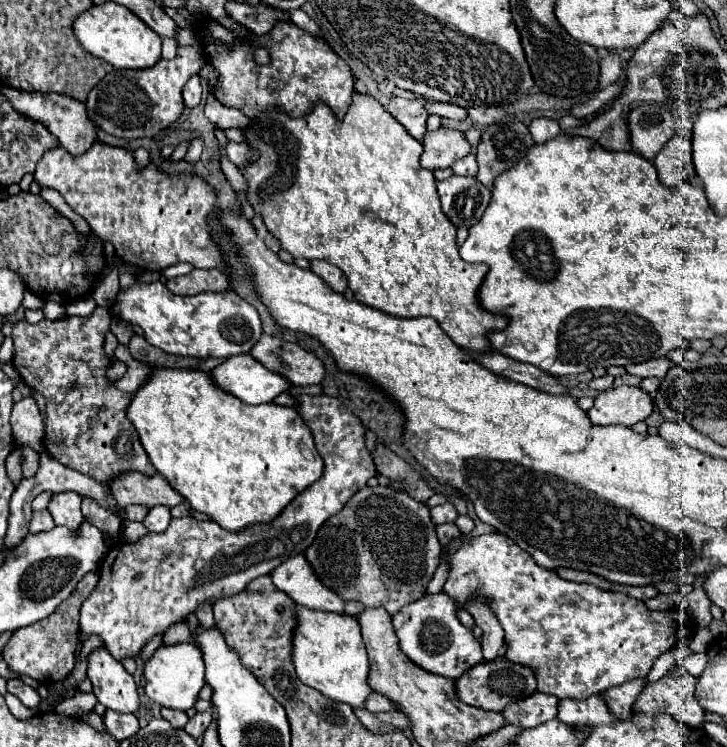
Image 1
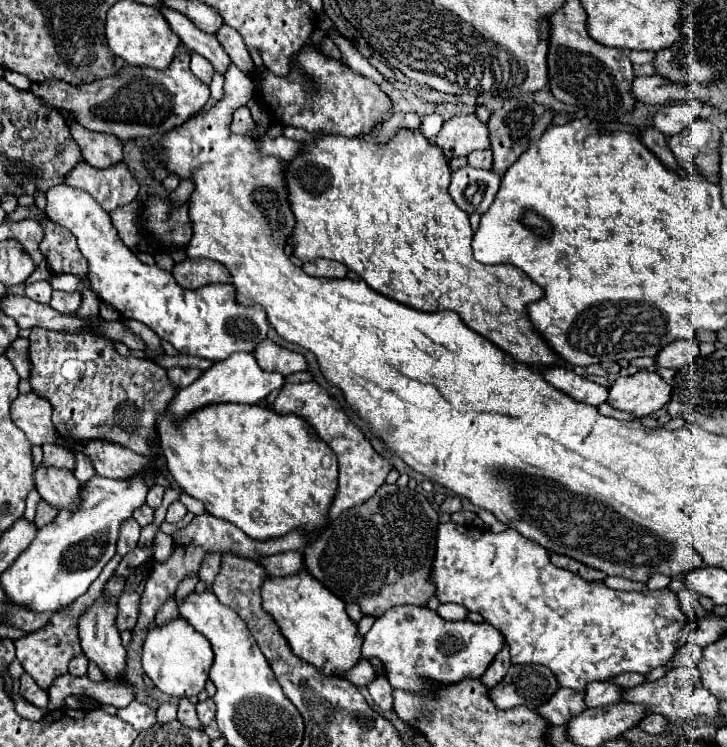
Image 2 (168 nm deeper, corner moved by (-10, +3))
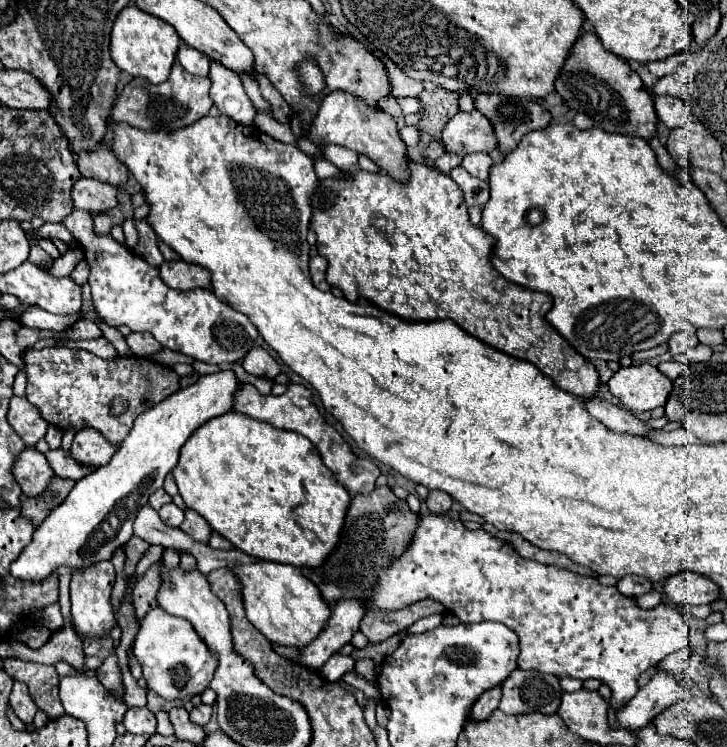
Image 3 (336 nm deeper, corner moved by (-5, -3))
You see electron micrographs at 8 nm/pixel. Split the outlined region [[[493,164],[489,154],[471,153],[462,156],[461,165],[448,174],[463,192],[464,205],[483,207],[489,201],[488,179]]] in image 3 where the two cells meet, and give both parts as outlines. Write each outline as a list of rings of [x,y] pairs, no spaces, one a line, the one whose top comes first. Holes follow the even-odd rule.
[[[471,153],[462,156],[461,165],[467,173],[479,180],[488,181],[491,167],[494,162],[489,154]]]
[[[456,166],[448,176],[459,185],[460,191],[464,195],[464,205],[468,207],[483,207],[489,201],[490,187],[488,181],[479,180],[467,173],[462,166]]]

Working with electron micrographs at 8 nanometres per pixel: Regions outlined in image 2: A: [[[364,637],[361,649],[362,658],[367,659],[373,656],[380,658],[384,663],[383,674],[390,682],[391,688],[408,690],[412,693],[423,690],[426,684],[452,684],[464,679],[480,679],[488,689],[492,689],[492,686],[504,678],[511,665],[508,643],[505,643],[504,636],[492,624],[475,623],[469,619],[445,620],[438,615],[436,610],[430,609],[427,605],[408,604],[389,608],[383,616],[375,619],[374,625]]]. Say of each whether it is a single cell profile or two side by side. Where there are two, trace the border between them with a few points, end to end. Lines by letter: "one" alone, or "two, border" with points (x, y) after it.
A: two, border (504, 642), (491, 660), (479, 678)

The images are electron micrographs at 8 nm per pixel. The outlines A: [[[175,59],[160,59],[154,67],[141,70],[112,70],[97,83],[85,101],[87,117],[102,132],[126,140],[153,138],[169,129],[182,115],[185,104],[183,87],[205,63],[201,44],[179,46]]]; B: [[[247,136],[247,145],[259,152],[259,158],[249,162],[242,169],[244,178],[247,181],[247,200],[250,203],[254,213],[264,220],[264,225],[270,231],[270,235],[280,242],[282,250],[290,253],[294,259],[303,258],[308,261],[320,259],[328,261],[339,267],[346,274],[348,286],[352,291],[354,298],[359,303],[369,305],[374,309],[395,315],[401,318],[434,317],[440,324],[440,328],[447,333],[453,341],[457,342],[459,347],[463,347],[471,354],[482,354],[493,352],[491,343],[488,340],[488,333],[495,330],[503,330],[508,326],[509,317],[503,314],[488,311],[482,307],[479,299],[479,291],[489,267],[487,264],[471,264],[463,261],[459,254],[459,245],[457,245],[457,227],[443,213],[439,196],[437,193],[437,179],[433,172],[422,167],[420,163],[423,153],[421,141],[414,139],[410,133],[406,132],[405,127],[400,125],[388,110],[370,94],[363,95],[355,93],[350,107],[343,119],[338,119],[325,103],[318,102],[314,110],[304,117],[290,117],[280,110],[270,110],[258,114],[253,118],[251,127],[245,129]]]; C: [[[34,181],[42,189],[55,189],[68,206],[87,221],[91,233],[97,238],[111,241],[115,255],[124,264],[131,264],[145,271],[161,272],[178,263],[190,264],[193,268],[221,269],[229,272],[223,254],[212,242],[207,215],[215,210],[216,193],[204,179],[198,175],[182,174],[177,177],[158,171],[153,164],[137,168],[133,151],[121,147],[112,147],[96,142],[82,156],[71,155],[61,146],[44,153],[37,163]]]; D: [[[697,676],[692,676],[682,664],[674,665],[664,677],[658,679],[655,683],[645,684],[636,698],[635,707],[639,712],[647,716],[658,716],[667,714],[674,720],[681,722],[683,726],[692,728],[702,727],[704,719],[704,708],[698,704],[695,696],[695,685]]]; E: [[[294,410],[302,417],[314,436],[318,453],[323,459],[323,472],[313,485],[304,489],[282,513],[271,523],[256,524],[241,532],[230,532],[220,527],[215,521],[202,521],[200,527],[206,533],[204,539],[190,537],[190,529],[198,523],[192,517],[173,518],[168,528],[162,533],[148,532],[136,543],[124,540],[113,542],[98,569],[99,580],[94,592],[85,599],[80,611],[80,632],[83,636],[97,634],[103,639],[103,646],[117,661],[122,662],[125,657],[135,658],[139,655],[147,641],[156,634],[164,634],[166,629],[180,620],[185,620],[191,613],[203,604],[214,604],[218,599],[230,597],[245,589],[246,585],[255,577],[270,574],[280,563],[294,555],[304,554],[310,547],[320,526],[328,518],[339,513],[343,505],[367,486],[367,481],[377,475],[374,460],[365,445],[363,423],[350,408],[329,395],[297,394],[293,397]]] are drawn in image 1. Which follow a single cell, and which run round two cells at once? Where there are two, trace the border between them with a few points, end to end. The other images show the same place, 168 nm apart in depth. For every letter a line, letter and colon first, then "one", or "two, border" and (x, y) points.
A: one
B: one
C: one
D: one
E: one

